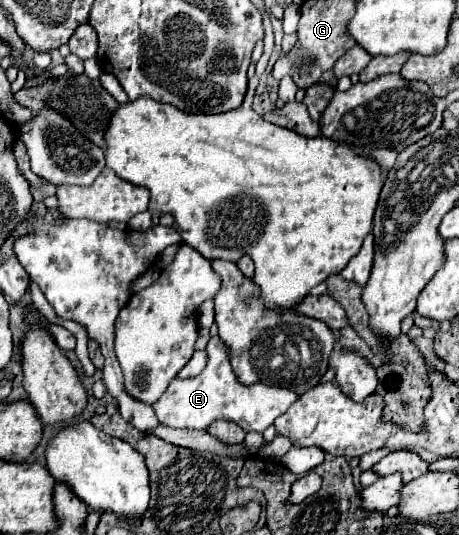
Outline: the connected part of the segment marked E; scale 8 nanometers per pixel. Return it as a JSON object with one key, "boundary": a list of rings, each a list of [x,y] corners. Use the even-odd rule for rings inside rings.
{"boundary":[[[212,337],[208,341],[206,349],[208,349],[208,365],[206,365],[206,369],[198,377],[194,377],[194,379],[174,379],[170,383],[170,387],[166,389],[166,393],[158,399],[158,403],[154,403],[154,413],[156,413],[156,417],[158,417],[158,421],[162,425],[186,427],[186,429],[206,429],[208,421],[214,421],[214,419],[220,417],[220,413],[224,413],[226,419],[238,423],[244,431],[258,431],[258,433],[262,433],[266,427],[270,427],[274,423],[276,417],[280,417],[298,399],[298,395],[294,395],[292,391],[282,389],[282,387],[268,387],[264,383],[242,385],[234,377],[230,359],[226,355],[226,347],[224,347],[224,343],[218,337]]]}

